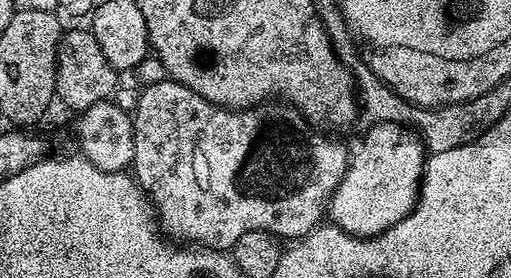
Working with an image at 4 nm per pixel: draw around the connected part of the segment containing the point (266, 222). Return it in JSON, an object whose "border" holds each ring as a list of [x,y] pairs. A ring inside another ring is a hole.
{"border":[[[161,77],[157,83],[152,83],[136,99],[136,108],[131,108],[132,128],[134,129],[134,157],[130,168],[140,190],[147,196],[147,200],[152,204],[152,209],[156,213],[161,232],[169,240],[179,241],[184,245],[199,245],[208,248],[209,251],[231,252],[232,246],[238,241],[238,237],[243,237],[245,233],[255,231],[265,231],[275,235],[281,241],[300,241],[308,236],[317,227],[321,226],[328,210],[328,202],[332,199],[334,189],[342,181],[342,177],[348,168],[350,158],[349,148],[344,148],[336,139],[331,139],[331,134],[317,129],[309,123],[295,107],[283,101],[269,101],[267,103],[257,103],[255,107],[245,107],[243,109],[229,109],[220,107],[217,103],[206,101],[194,89],[182,85],[178,81]]]}

